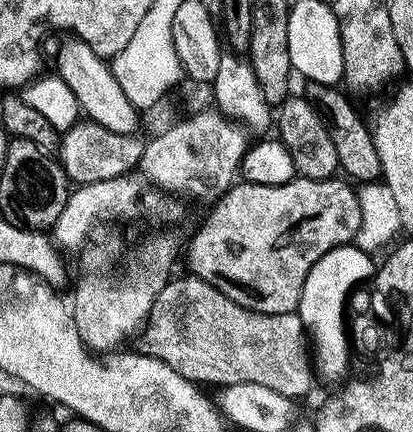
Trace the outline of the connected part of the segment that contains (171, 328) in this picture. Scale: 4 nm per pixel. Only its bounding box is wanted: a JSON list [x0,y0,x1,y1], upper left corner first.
[142,276,314,400]

